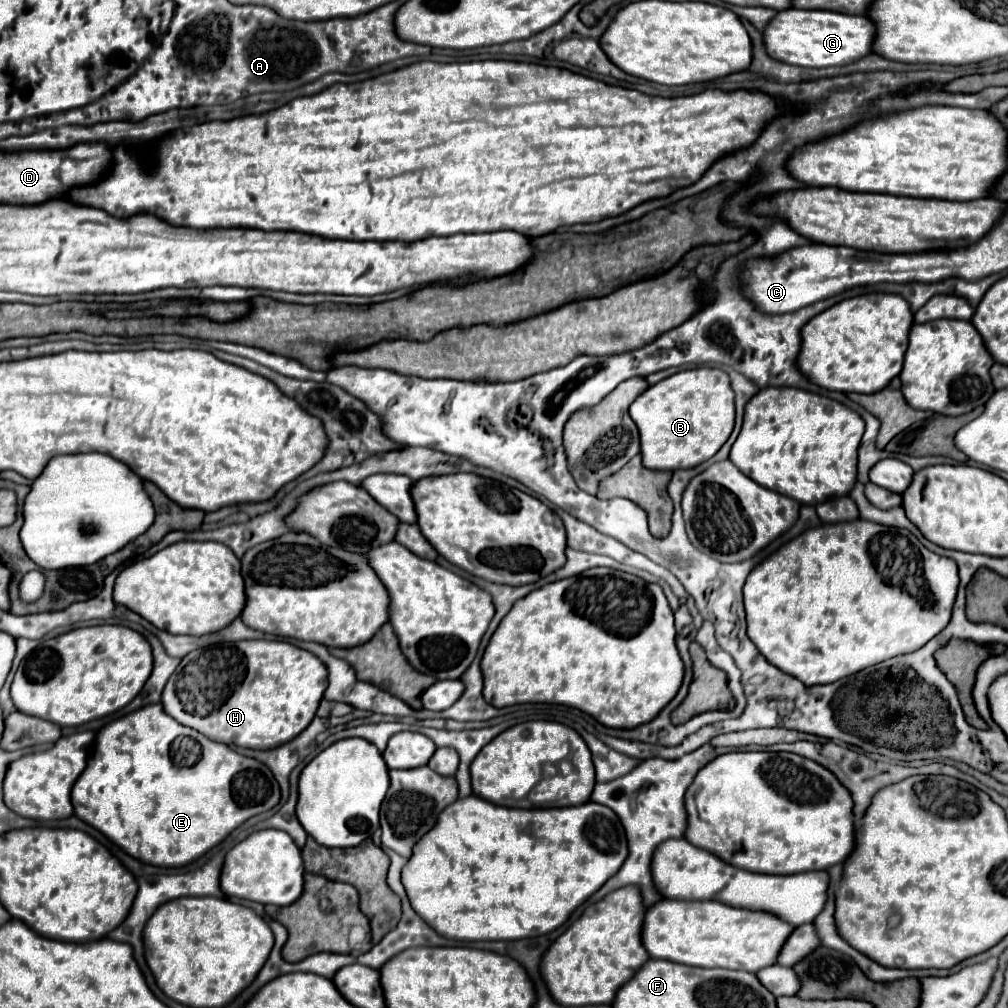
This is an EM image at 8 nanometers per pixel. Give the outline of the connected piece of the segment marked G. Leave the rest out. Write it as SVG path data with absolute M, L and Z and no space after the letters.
M779 11L763 31L763 43L769 57L799 67L847 65L871 53L875 27L865 15L845 15L834 11Z

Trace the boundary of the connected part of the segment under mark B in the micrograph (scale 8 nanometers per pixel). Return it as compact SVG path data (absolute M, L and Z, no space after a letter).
M719 367L679 371L645 389L629 407L641 435L641 455L647 469L691 469L711 459L729 439L735 423L729 375Z

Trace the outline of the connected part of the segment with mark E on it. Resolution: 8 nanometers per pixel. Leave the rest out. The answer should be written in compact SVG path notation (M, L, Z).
M161 703L141 707L101 727L95 739L95 755L71 791L73 809L81 821L99 829L127 855L157 867L193 863L249 817L273 809L279 797L279 785L267 765L177 723L163 711Z

